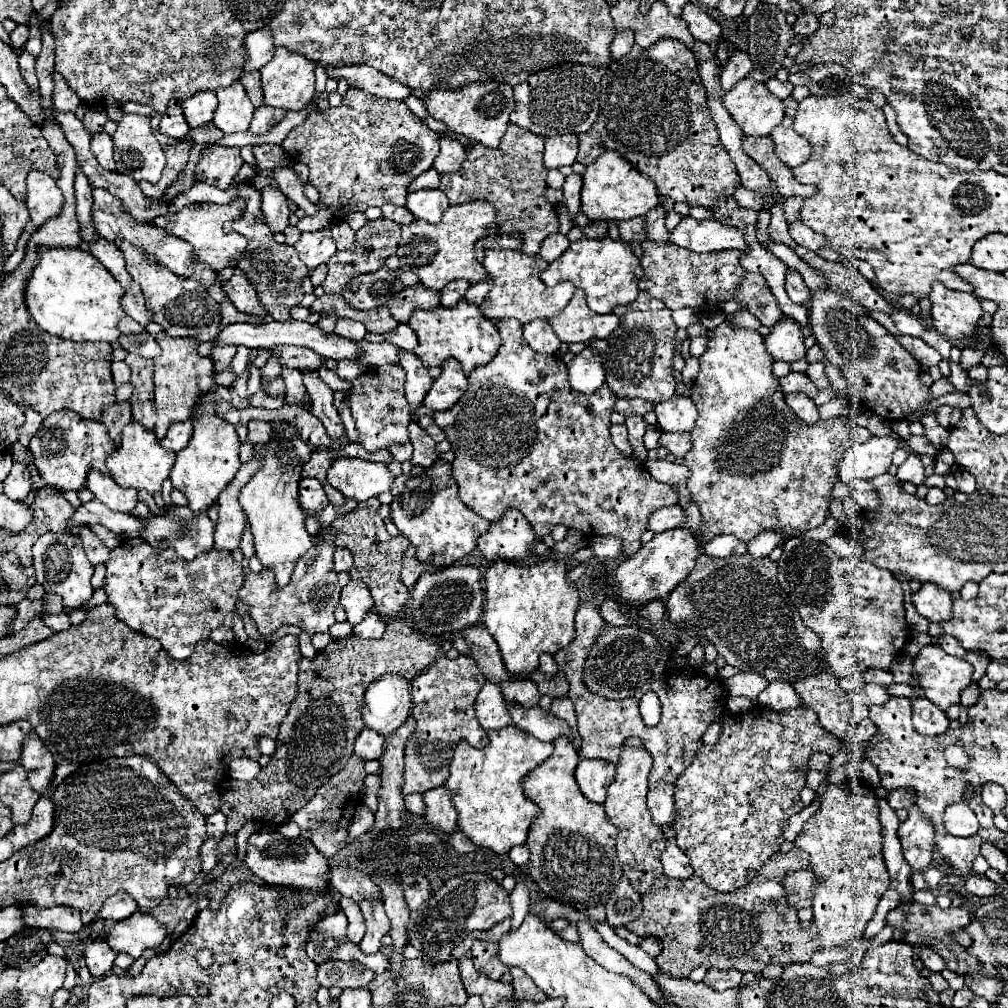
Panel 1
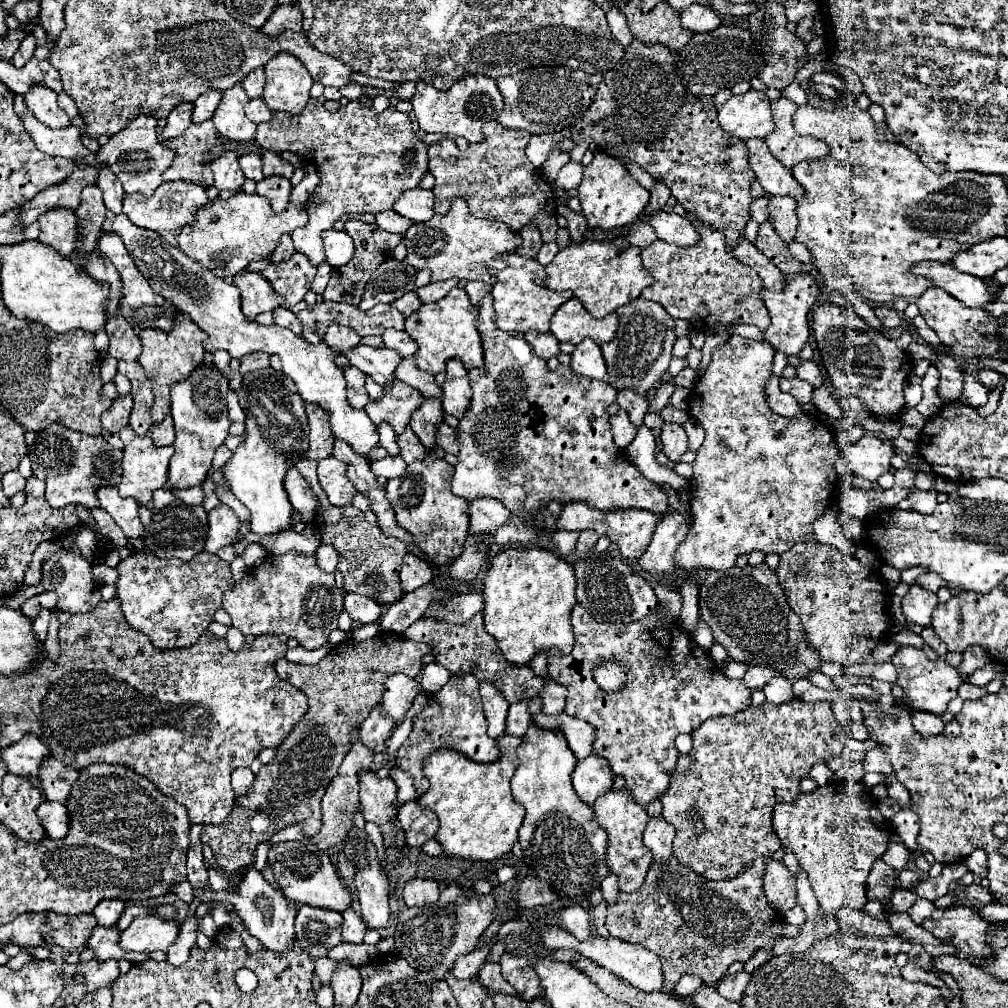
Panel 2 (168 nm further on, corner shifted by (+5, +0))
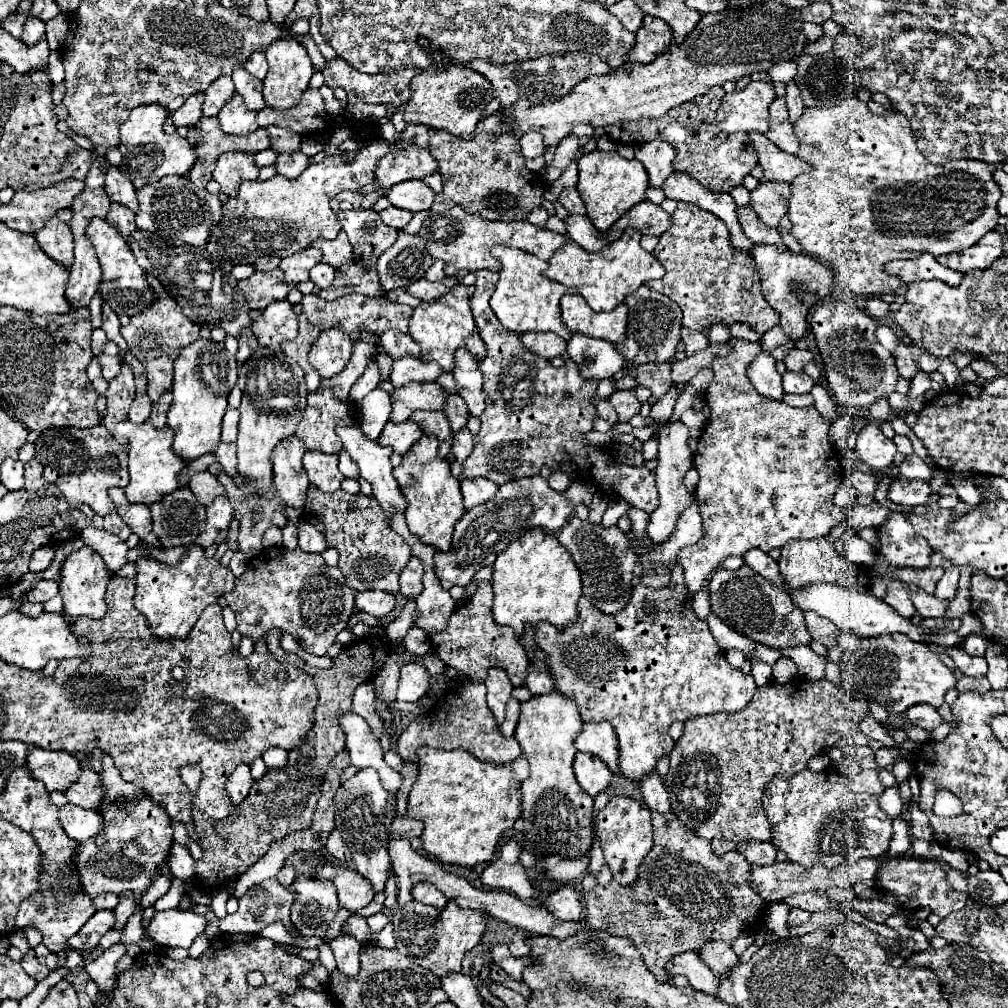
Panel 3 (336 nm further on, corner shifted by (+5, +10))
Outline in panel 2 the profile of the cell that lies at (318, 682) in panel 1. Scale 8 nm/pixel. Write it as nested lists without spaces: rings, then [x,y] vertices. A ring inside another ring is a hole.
[[[380,632],[362,642],[344,640],[314,666],[294,664],[286,658],[280,658],[274,664],[280,678],[306,692],[310,708],[304,722],[300,722],[286,742],[282,742],[274,762],[260,768],[252,790],[244,798],[236,798],[232,818],[228,818],[224,826],[202,828],[200,842],[212,848],[214,858],[224,872],[250,866],[256,860],[258,844],[270,840],[290,824],[298,824],[306,838],[314,838],[316,832],[320,832],[320,800],[352,746],[350,728],[356,722],[362,722],[362,716],[356,714],[368,718],[372,706],[382,698],[388,676],[396,672],[412,678],[418,676],[422,670],[422,656],[428,652],[428,646],[422,642],[408,642],[392,632]]]

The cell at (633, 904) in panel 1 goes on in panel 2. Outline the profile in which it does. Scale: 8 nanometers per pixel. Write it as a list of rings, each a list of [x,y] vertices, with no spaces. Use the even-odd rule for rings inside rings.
[[[608,872],[606,876],[604,876],[604,880],[602,880],[602,884],[600,884],[600,890],[602,890],[602,896],[604,896],[604,900],[608,902],[608,904],[612,904],[614,900],[616,900],[616,896],[618,896],[618,878],[616,878],[616,874],[612,874],[612,872]]]

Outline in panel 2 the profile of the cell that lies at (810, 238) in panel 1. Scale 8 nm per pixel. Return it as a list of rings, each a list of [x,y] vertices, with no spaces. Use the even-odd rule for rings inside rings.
[[[770,196],[768,202],[768,220],[776,234],[784,238],[784,242],[794,242],[798,218],[796,218],[796,200],[790,196]]]

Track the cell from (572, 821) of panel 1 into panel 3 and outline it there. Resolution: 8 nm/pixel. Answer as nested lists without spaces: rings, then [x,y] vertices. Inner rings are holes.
[[[560,692],[532,696],[528,702],[520,704],[520,720],[518,720],[514,738],[520,742],[524,756],[530,764],[530,776],[522,782],[522,820],[524,820],[524,838],[534,840],[536,854],[556,854],[560,858],[582,858],[582,856],[588,856],[592,850],[594,798],[580,788],[572,770],[572,762],[576,754],[574,738],[578,736],[580,728],[582,728],[582,720],[580,720],[576,704],[564,698]]]

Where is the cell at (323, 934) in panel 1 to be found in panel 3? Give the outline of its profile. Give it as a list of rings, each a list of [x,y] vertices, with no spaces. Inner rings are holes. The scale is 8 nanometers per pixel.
[[[306,874],[298,876],[290,888],[296,892],[292,906],[292,924],[300,930],[302,936],[324,938],[326,930],[340,910],[336,888],[328,880],[314,880]]]

